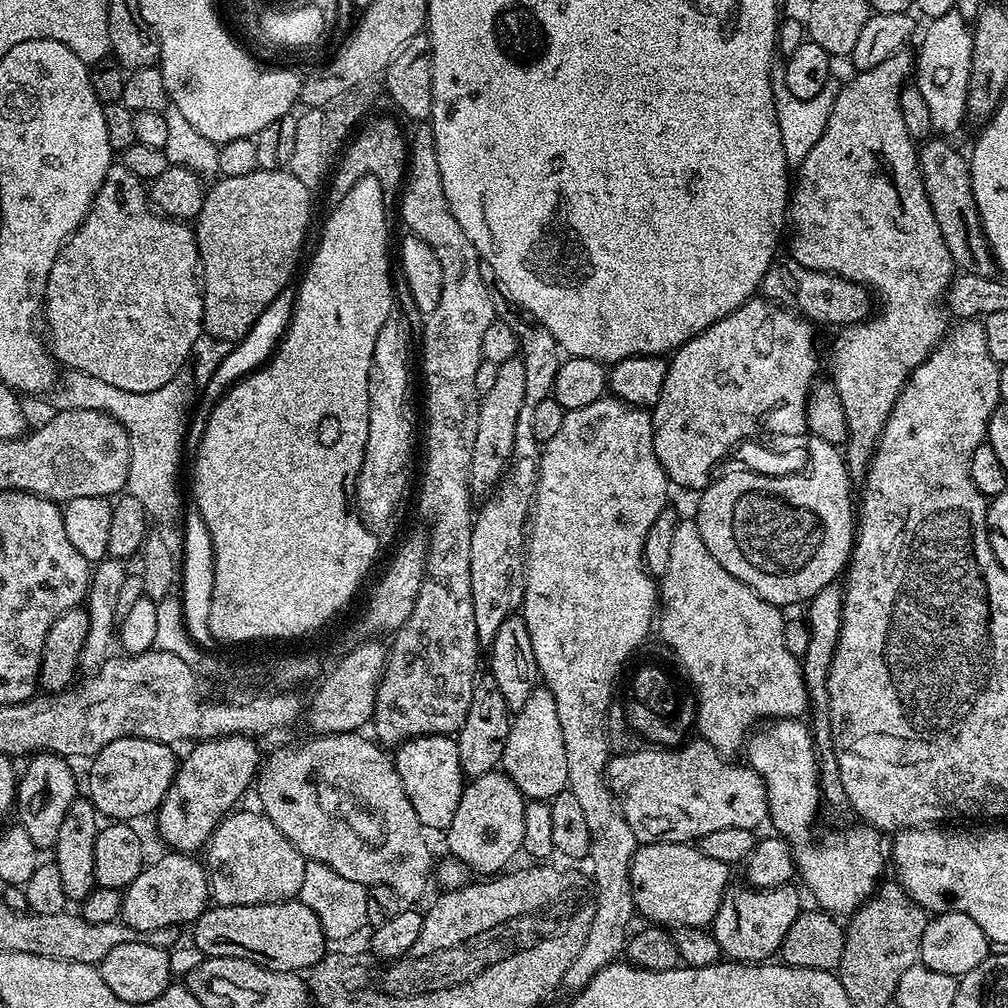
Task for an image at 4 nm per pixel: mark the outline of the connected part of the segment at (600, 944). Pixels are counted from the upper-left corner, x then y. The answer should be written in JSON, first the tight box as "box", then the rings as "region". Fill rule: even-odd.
{"box":[562,880,634,994],"region":[[[612,880],[612,882],[594,882],[594,899],[596,909],[590,922],[590,930],[586,934],[586,942],[582,950],[578,950],[578,958],[566,966],[566,974],[562,985],[568,994],[578,994],[598,974],[605,965],[611,963],[625,951],[630,935],[628,923],[634,917],[634,901],[632,898],[632,880]]]}

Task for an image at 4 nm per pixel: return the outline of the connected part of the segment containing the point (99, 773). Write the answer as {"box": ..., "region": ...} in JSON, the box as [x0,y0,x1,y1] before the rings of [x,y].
{"box":[87,736,178,822],"region":[[[123,736],[110,742],[110,746],[91,757],[87,799],[101,817],[108,816],[104,818],[112,822],[136,822],[139,816],[151,817],[176,777],[178,756],[172,752],[175,752],[173,745],[143,740],[141,736]]]}

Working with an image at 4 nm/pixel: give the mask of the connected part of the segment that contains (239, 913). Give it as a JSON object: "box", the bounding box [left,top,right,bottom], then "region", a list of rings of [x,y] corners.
{"box":[191,898,326,973],"region":[[[298,898],[294,900],[279,900],[273,904],[247,904],[246,906],[219,906],[209,907],[191,925],[191,943],[200,951],[201,957],[233,956],[254,962],[258,966],[266,966],[266,970],[279,972],[303,973],[310,970],[326,954],[326,937],[322,926],[318,922],[318,914],[310,910]]]}

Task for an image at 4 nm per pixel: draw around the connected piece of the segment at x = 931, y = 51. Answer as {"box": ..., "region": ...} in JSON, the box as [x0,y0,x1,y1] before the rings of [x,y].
{"box":[914,10,972,138],"region":[[[955,10],[931,21],[920,44],[920,56],[914,60],[914,86],[926,98],[930,122],[941,137],[952,138],[966,120],[968,110],[968,83],[972,69],[972,32]]]}

